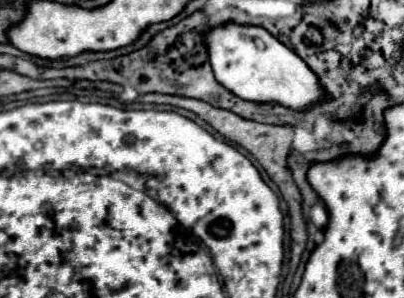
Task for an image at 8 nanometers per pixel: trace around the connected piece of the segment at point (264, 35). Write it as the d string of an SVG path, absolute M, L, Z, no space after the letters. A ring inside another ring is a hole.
M234 21L216 25L206 33L206 49L216 81L224 85L228 91L232 91L236 97L256 103L280 103L290 109L306 109L308 105L314 105L320 99L324 99L324 91L314 71L294 51L290 51L284 43L280 43L274 35L270 35L264 27L238 25Z

